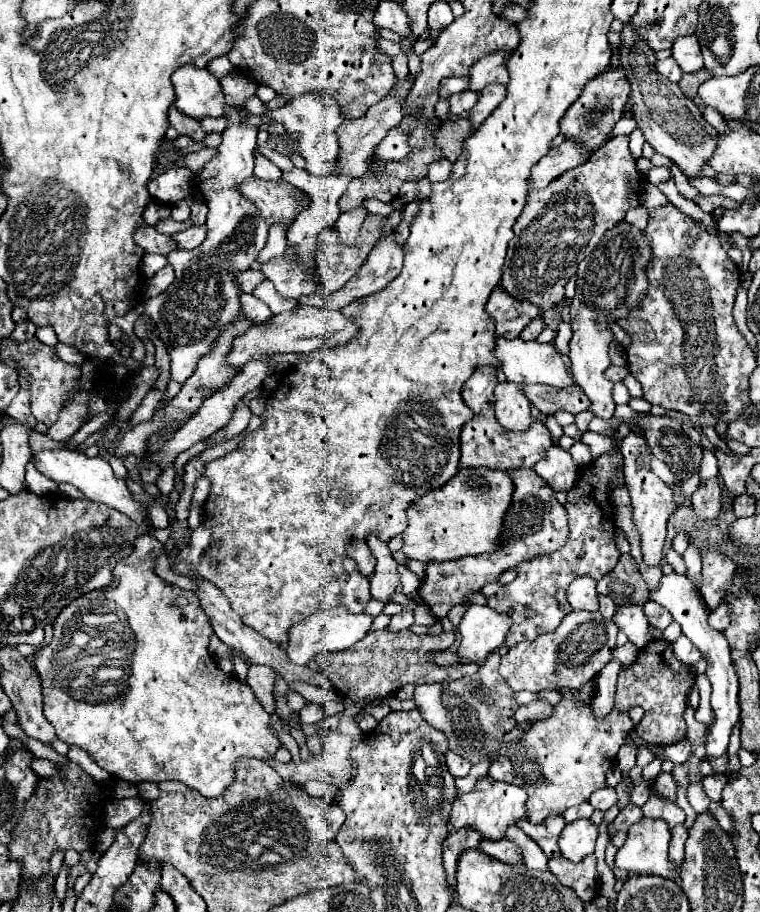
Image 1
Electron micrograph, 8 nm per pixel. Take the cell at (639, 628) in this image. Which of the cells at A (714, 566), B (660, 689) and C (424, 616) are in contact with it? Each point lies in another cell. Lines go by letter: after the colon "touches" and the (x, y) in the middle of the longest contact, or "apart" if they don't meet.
A: apart
B: touches (646, 645)
C: apart

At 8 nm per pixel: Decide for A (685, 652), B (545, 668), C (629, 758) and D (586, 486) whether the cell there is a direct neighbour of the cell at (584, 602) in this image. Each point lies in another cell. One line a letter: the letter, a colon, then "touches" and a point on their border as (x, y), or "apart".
A: apart
B: touches (586, 610)
C: apart
D: touches (571, 582)

